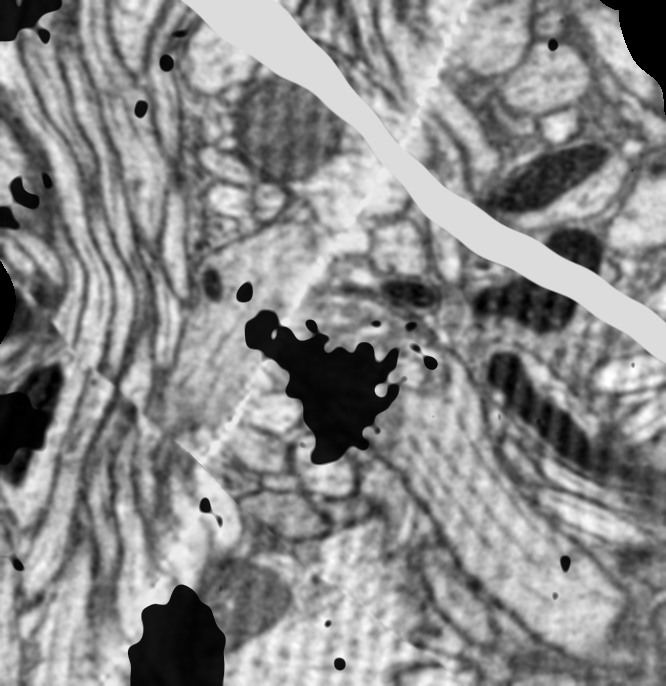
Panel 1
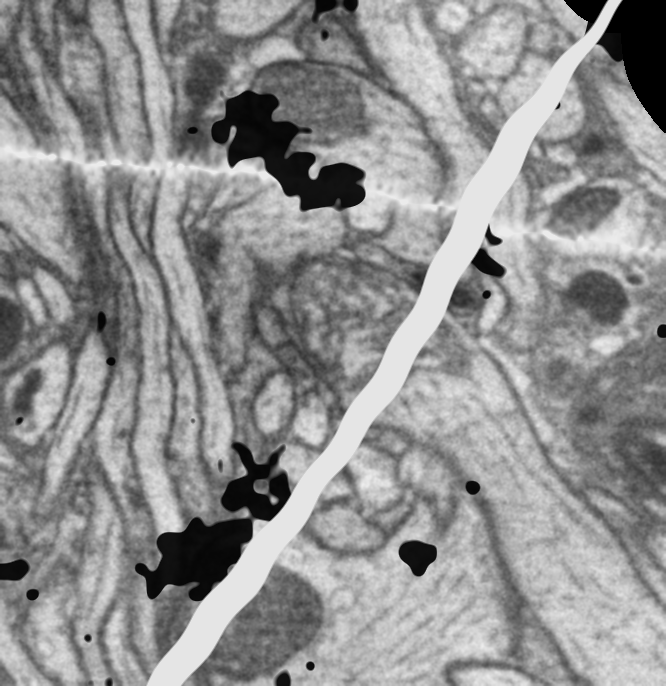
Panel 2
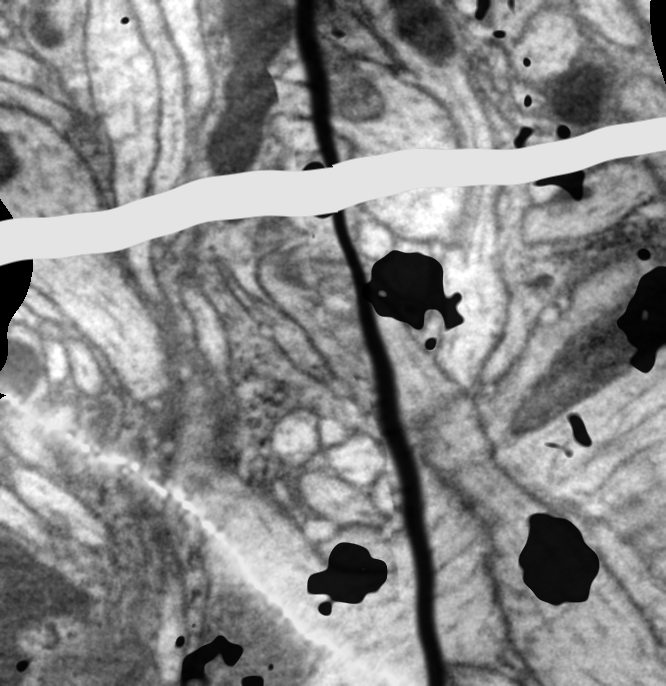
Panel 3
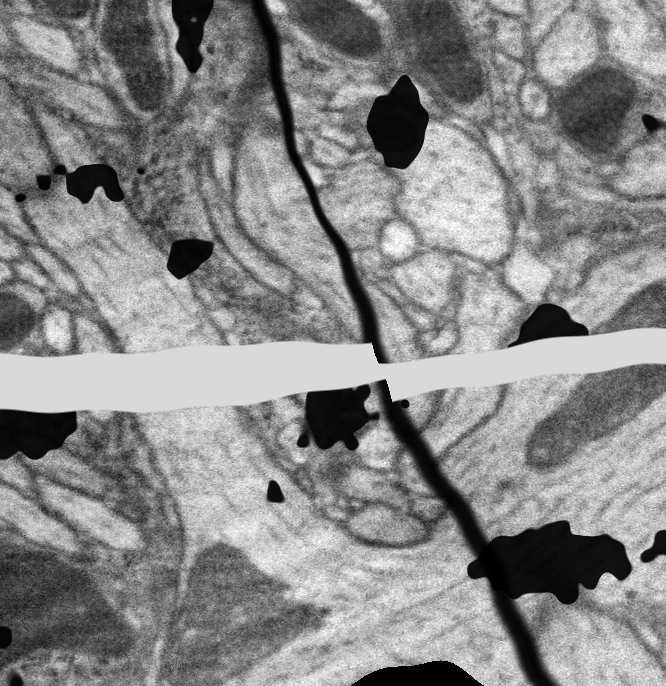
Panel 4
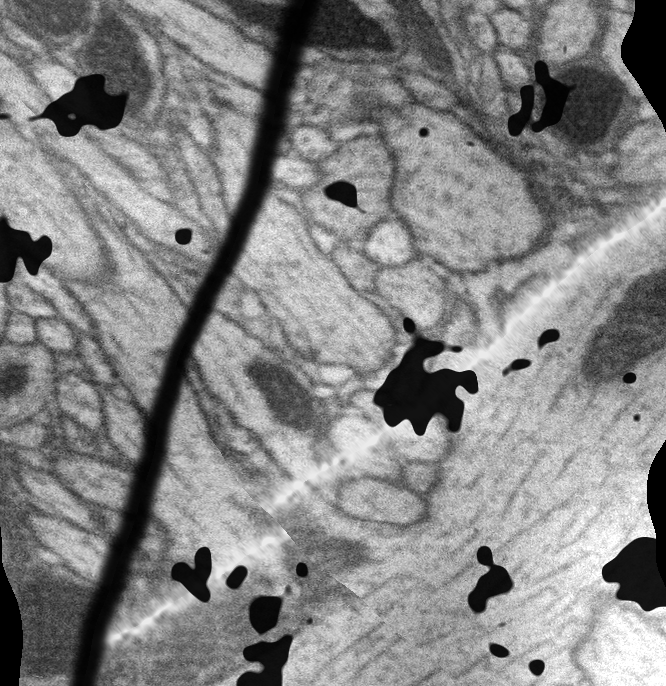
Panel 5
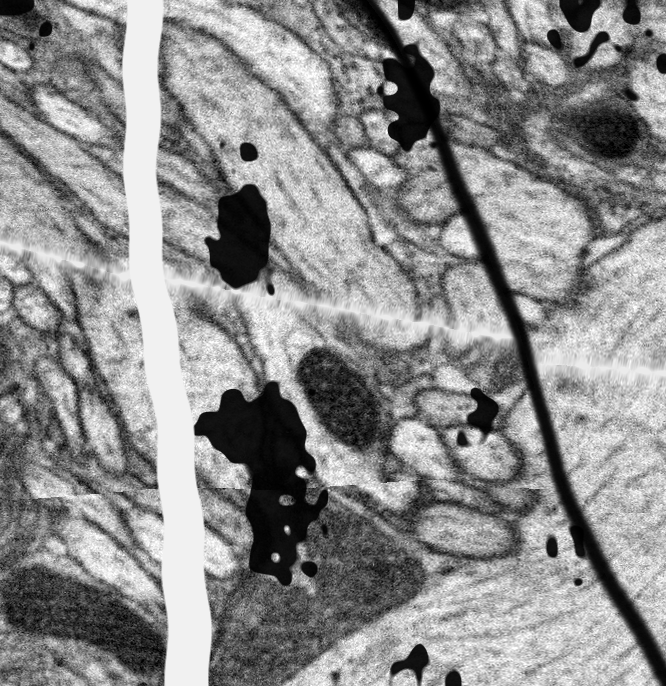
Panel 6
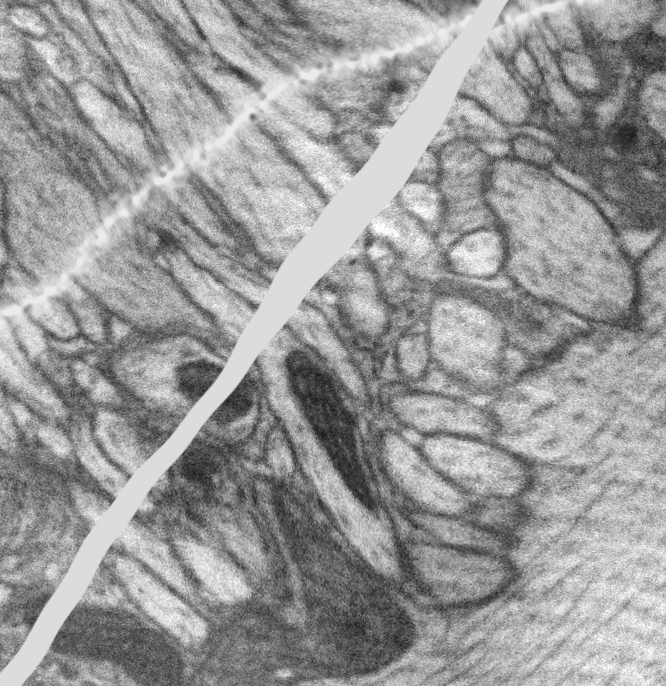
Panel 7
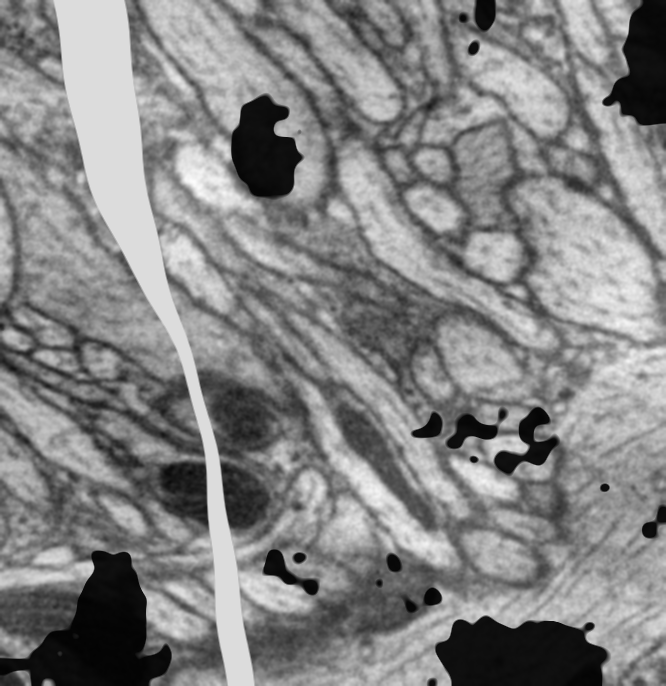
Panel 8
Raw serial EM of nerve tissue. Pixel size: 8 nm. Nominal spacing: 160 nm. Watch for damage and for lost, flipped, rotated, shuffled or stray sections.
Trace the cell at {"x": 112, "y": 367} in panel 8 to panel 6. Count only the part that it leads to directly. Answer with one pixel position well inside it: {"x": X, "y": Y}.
{"x": 44, "y": 274}

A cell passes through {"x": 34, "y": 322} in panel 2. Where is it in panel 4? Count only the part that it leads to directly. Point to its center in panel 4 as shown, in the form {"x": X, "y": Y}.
{"x": 56, "y": 330}

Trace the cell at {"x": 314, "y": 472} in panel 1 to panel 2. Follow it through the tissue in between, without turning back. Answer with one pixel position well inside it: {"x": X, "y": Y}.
{"x": 373, "y": 478}

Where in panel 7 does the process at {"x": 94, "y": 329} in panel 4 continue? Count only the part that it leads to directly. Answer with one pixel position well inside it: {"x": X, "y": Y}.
{"x": 116, "y": 433}

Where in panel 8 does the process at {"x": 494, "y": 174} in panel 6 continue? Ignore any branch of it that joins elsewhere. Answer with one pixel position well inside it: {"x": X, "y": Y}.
{"x": 594, "y": 273}

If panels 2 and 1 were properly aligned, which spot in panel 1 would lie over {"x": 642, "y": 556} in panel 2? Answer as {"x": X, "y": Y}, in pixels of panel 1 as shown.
{"x": 596, "y": 536}

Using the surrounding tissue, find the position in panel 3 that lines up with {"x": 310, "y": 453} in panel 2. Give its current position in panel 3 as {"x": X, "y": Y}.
{"x": 332, "y": 486}

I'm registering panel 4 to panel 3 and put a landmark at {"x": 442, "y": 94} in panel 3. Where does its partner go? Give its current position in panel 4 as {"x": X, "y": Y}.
{"x": 461, "y": 123}

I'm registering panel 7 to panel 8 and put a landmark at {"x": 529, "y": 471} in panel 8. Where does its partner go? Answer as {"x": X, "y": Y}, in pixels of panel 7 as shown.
{"x": 528, "y": 487}

